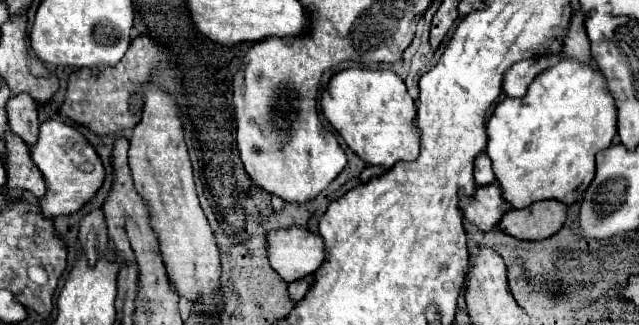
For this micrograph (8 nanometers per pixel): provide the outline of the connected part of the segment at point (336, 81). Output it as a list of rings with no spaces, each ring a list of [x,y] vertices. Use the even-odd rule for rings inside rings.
[[[347,67],[335,73],[321,95],[321,107],[327,121],[365,163],[391,169],[405,157],[419,157],[421,133],[415,127],[417,107],[403,79],[391,69]]]

